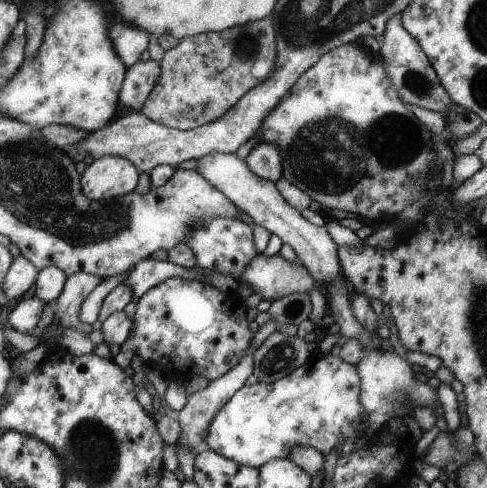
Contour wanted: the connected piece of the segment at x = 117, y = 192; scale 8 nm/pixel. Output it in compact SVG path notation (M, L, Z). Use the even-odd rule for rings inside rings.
M102 156L87 166L83 194L92 201L122 197L135 191L139 180L136 166L120 156Z

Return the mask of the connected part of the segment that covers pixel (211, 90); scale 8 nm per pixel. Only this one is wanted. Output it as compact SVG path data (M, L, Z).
M270 16L224 31L186 36L160 60L157 86L140 112L156 124L182 131L220 119L252 88L270 78L279 52L276 44L276 28Z

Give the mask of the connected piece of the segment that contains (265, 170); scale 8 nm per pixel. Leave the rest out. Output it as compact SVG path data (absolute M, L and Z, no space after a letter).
M259 143L245 159L248 168L259 178L278 183L283 177L283 153L278 144Z

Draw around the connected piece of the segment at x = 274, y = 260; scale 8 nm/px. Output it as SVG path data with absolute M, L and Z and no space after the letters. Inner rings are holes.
M259 253L238 282L250 286L254 293L260 292L263 300L271 302L288 294L321 288L302 264L290 264L278 253L269 258Z

